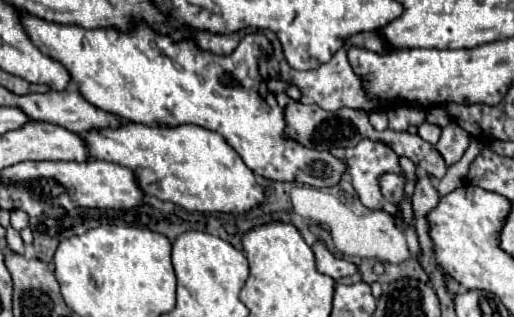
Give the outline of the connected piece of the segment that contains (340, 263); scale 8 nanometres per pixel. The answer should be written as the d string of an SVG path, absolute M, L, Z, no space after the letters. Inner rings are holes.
M316 241L312 249L314 249L314 255L316 255L316 267L318 267L318 271L324 273L324 275L328 275L328 277L332 277L334 281L338 281L338 279L342 279L342 277L348 277L348 275L354 275L354 273L358 271L354 263L350 263L350 261L346 261L346 259L334 257L334 255L324 247L322 241Z

